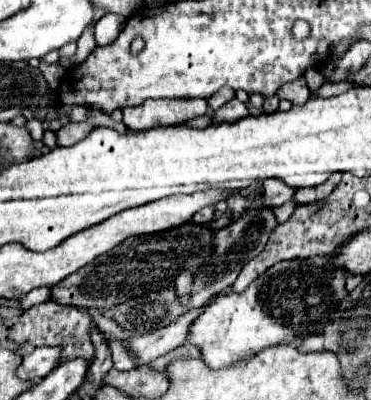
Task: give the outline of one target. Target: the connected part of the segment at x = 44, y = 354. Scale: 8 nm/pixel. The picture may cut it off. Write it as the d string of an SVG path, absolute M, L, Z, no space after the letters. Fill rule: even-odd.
M40 347L38 351L32 351L30 355L24 355L22 365L18 367L16 375L20 379L42 379L46 377L60 361L62 347Z

